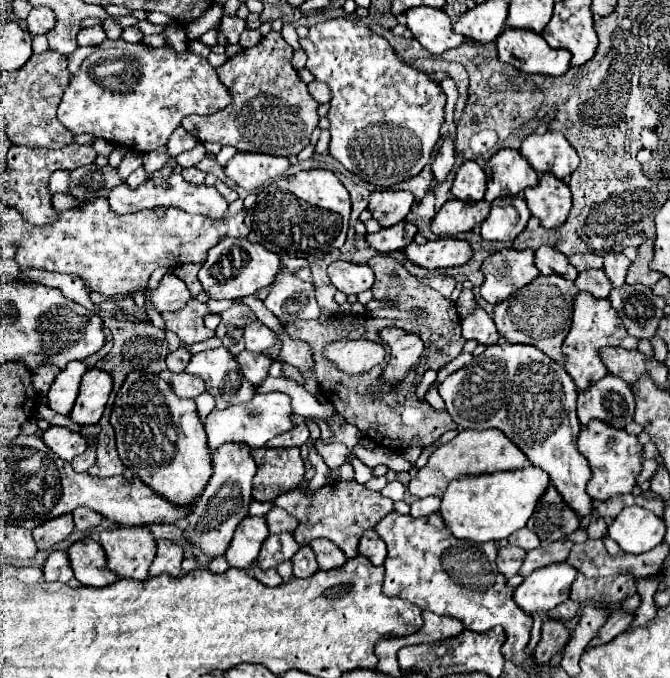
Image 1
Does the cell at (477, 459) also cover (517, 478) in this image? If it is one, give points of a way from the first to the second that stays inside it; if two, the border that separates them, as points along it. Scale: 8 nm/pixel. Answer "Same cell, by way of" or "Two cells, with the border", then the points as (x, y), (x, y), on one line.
Two cells, with the border (441, 498), (444, 496), (448, 485), (456, 479), (531, 466)

